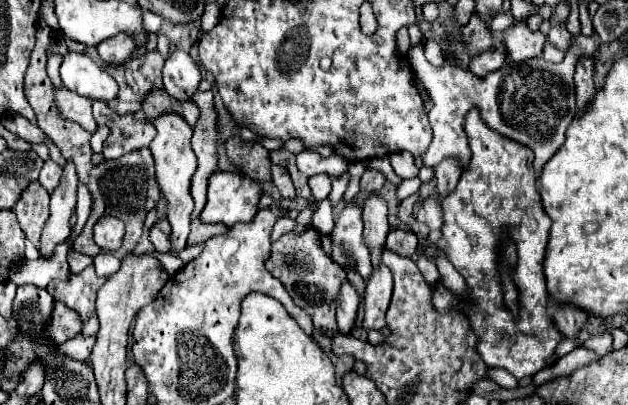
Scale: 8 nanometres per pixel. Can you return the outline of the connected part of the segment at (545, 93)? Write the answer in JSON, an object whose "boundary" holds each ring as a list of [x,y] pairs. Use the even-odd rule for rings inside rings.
{"boundary":[[[573,35],[571,49],[567,49],[565,55],[569,55],[569,61],[561,63],[549,63],[543,57],[531,57],[529,61],[521,63],[507,63],[505,67],[485,75],[483,79],[475,77],[467,69],[459,69],[455,65],[445,63],[443,69],[437,69],[429,65],[423,53],[413,53],[409,57],[413,65],[413,73],[423,81],[425,89],[433,97],[433,109],[429,111],[429,123],[433,127],[433,141],[429,149],[423,155],[423,161],[427,167],[439,165],[447,157],[455,157],[461,165],[461,169],[467,169],[471,161],[471,149],[465,135],[465,115],[477,107],[483,123],[501,133],[503,137],[509,137],[525,147],[529,147],[535,153],[535,173],[539,175],[543,165],[557,153],[557,149],[565,141],[565,131],[579,113],[575,105],[575,85],[573,85],[573,73],[577,61],[585,55],[591,57],[599,45],[597,35],[585,37],[585,35]]]}

